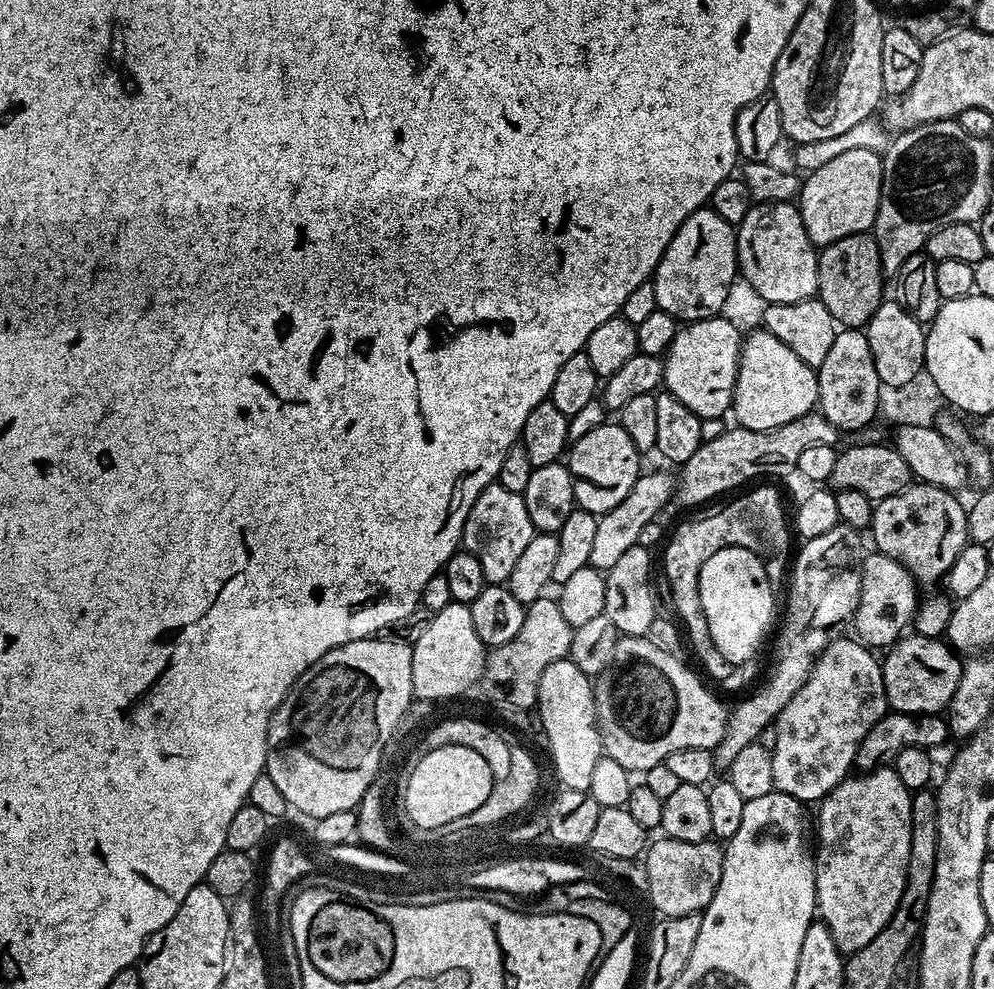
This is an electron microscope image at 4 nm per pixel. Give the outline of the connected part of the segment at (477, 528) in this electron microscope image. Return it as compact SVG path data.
M493 482L486 486L486 490L482 490L482 494L478 494L474 506L470 506L470 514L466 514L462 548L478 558L488 584L507 585L510 572L514 570L519 556L524 553L530 538L536 533L523 495L514 490L506 490L506 486L499 482Z

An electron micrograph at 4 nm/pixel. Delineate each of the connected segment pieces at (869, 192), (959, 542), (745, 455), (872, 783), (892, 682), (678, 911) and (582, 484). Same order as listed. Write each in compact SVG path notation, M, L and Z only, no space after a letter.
M846 150L846 154L830 158L826 166L818 166L818 170L807 173L800 186L798 207L810 242L822 249L850 234L868 232L876 222L883 185L881 153L870 150Z
M916 482L903 492L879 501L872 509L870 525L875 551L897 560L921 585L943 581L964 545L969 543L968 513L956 499L944 488Z
M813 410L786 426L774 430L750 430L732 426L721 437L700 443L698 448L679 469L680 500L684 504L704 504L747 480L759 476L788 476L796 472L796 463L802 450L809 446L833 446L837 443L838 429L819 410Z
M877 766L870 772L852 774L841 782L834 791L829 792L823 800L819 801L820 813L816 816L816 832L814 828L814 859L816 862L816 910L819 919L828 927L830 934L841 954L851 954L862 950L890 922L898 902L902 898L904 883L908 877L908 859L910 858L910 806L913 793L898 778L895 767Z
M908 634L885 656L888 657L883 657L882 667L884 669L884 685L886 686L891 711L936 714L941 710L947 709L949 705L951 705L952 695L960 682L962 660L959 660L961 657L957 655L943 639L919 634Z
M659 838L647 845L643 857L646 873L649 874L647 899L652 899L661 917L685 916L695 912L703 913L718 890L724 865L724 848L711 839L702 842L678 842Z
M618 422L594 426L590 434L582 434L582 438L571 441L566 452L566 463L572 471L576 507L597 514L614 510L614 506L618 506L618 502L634 490L634 482L642 475L640 460L642 453Z

